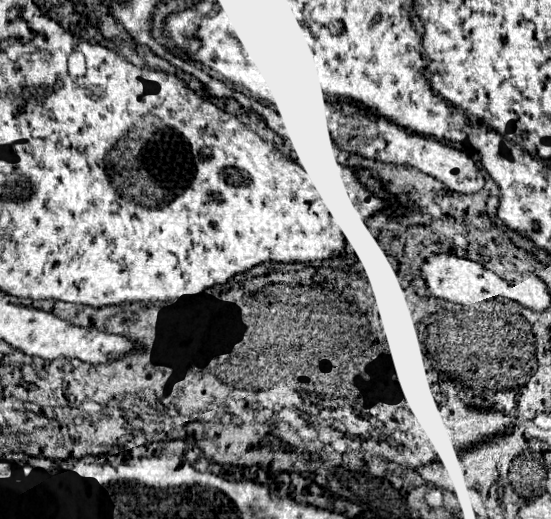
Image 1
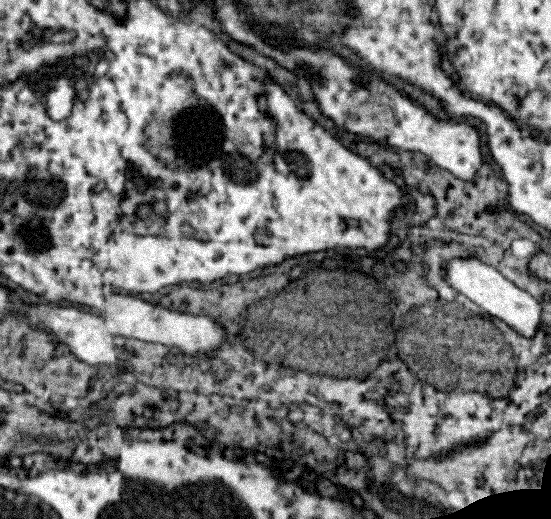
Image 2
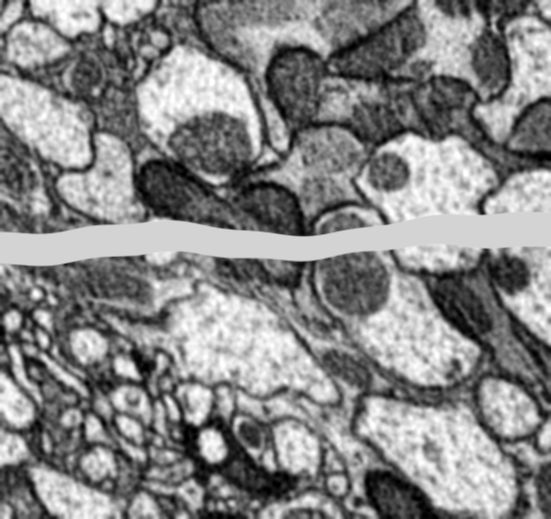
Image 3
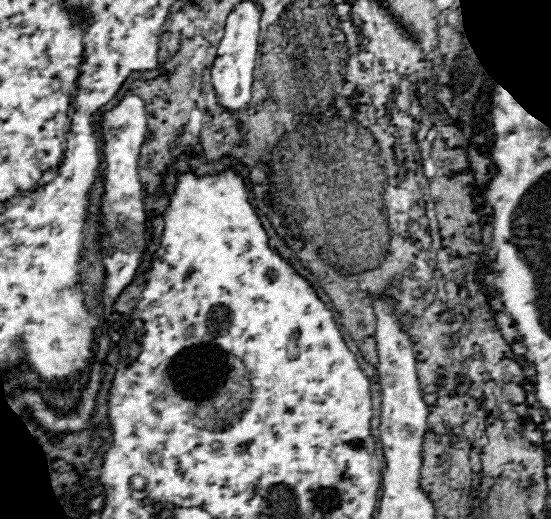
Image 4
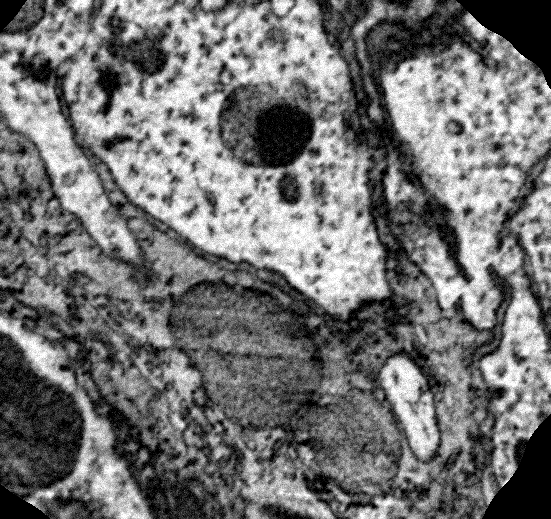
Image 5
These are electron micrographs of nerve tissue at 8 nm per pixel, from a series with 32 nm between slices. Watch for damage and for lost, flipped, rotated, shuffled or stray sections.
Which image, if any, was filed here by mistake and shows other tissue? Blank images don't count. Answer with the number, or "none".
3

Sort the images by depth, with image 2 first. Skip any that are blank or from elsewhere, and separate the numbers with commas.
2, 4, 5, 1

